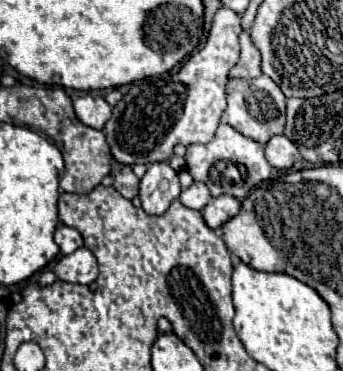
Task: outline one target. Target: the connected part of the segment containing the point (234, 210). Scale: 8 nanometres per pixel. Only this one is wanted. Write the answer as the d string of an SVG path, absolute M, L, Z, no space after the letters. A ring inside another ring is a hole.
M220 195L220 197L212 199L204 207L202 215L204 215L204 221L208 223L208 227L220 229L228 219L232 219L234 215L238 215L240 209L242 209L242 205L240 205L238 199L234 199L232 195Z

